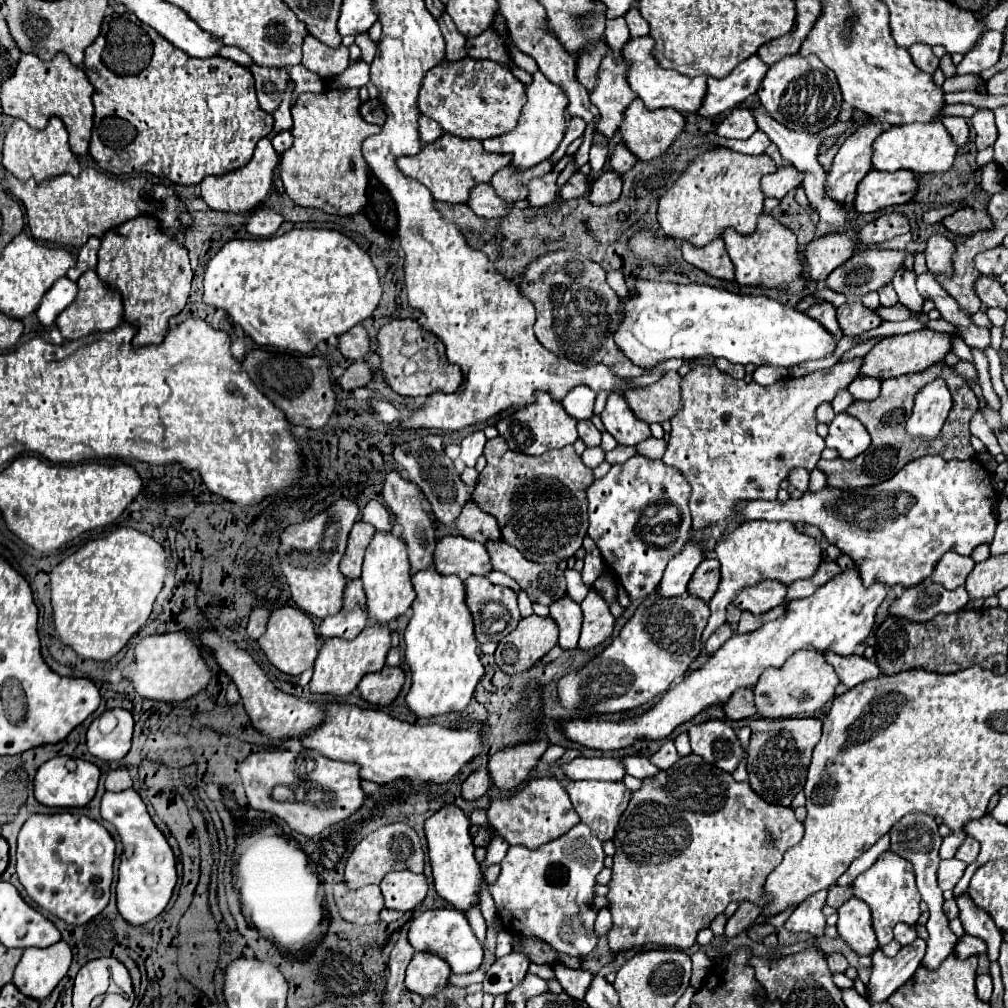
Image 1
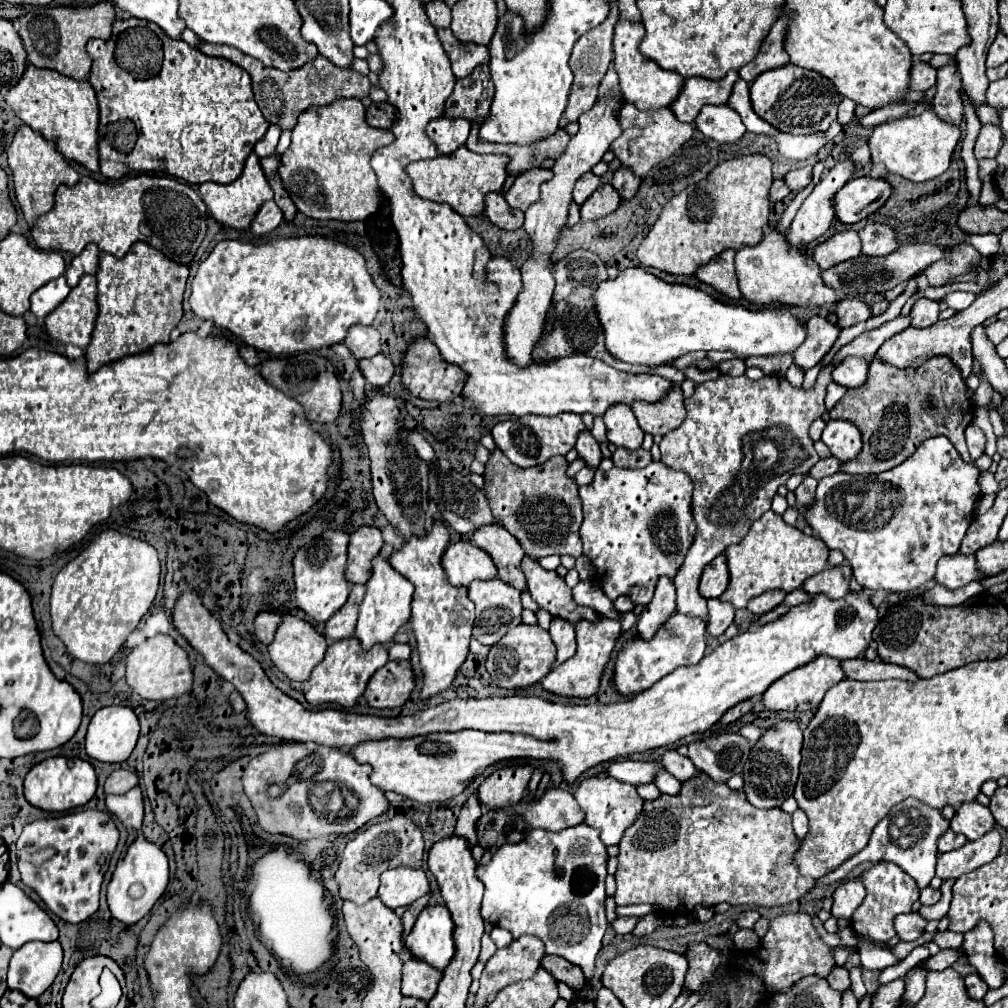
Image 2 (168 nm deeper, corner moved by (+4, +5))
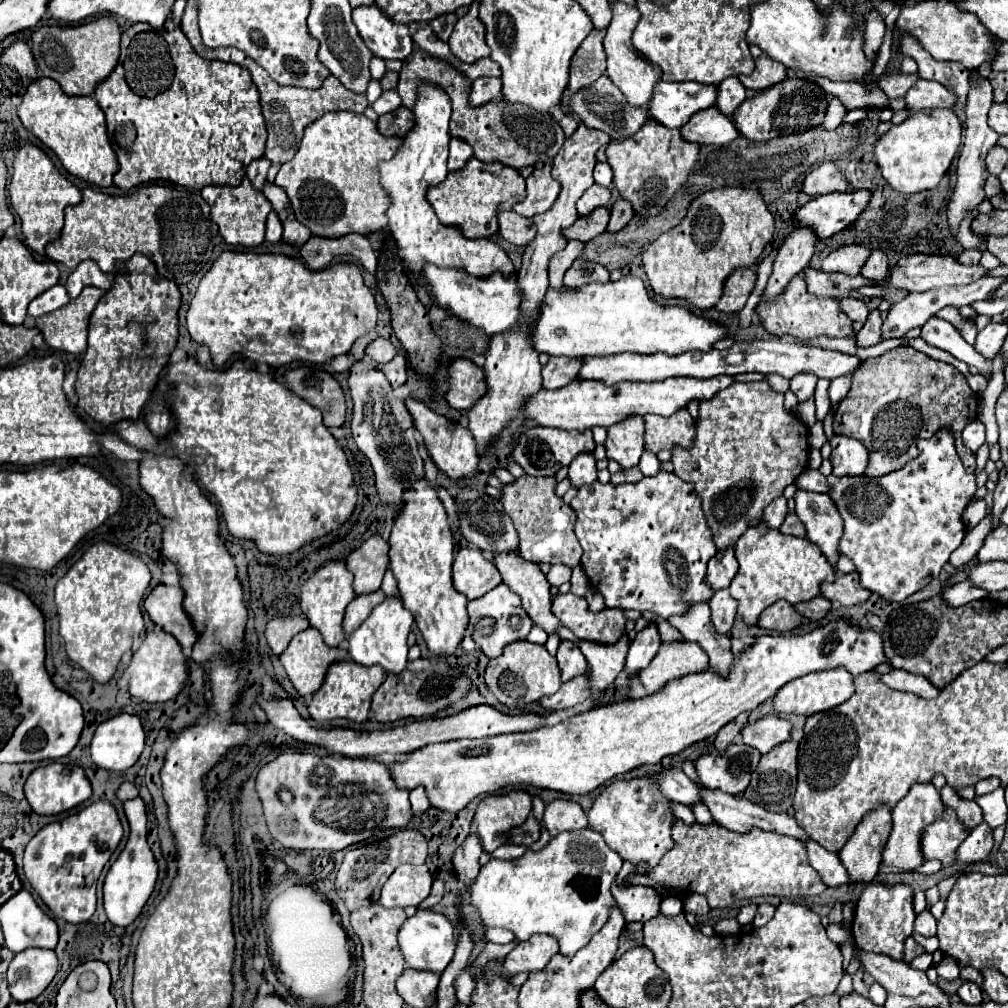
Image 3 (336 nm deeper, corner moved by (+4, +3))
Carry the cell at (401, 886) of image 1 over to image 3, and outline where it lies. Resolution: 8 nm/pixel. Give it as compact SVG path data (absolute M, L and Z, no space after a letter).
M404 864L398 866L396 872L386 880L380 894L380 904L384 908L406 908L406 906L418 906L432 888L432 874L428 872L428 866L412 866Z

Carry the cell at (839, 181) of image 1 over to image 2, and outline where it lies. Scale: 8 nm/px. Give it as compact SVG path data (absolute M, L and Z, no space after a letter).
M842 156L842 160L830 170L830 174L820 180L820 184L816 184L814 192L804 200L790 226L790 232L786 234L790 248L808 246L830 228L834 220L832 196L852 178L852 174L854 162L848 156Z

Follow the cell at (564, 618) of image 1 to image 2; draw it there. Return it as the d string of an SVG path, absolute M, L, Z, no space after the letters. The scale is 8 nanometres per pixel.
M552 618L550 624L550 636L558 648L558 662L562 664L564 660L572 658L576 654L576 636L574 636L574 626L568 620Z

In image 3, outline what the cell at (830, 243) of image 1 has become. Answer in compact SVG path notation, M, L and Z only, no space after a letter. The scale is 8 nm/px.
M860 244L840 246L822 260L822 270L824 272L844 272L844 274L856 276L860 272L860 268L864 266L868 254L870 254L870 250Z

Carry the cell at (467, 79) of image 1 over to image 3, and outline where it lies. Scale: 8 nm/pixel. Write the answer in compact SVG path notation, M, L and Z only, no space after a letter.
M480 76L472 82L470 96L468 96L470 106L482 106L488 102L494 102L496 98L500 98L500 78Z

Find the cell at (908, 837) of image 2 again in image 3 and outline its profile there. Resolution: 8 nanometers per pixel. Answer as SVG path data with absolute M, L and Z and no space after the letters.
M932 784L912 786L908 796L904 796L900 800L900 804L896 804L896 808L892 810L892 832L888 836L888 842L882 848L882 862L888 868L916 872L916 868L920 868L924 864L924 854L922 854L922 846L920 846L922 836L920 834L942 814L944 814L944 802Z

